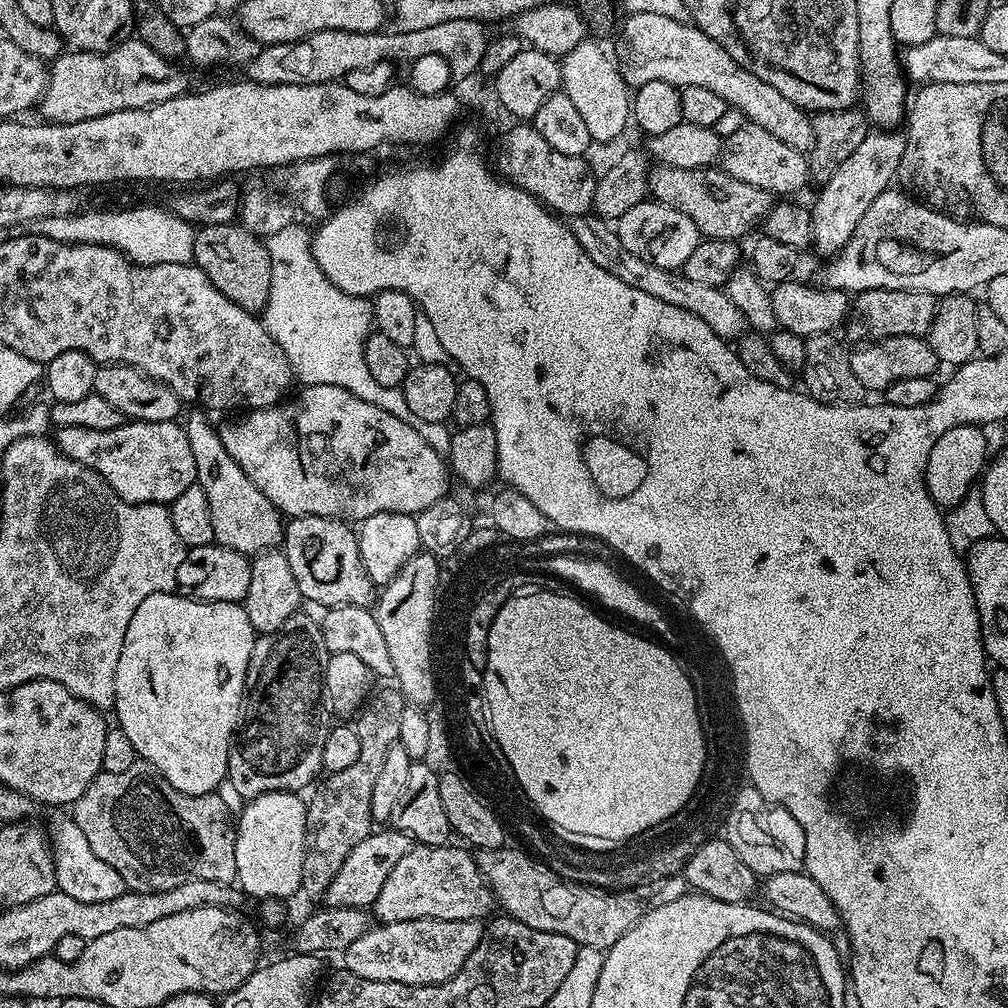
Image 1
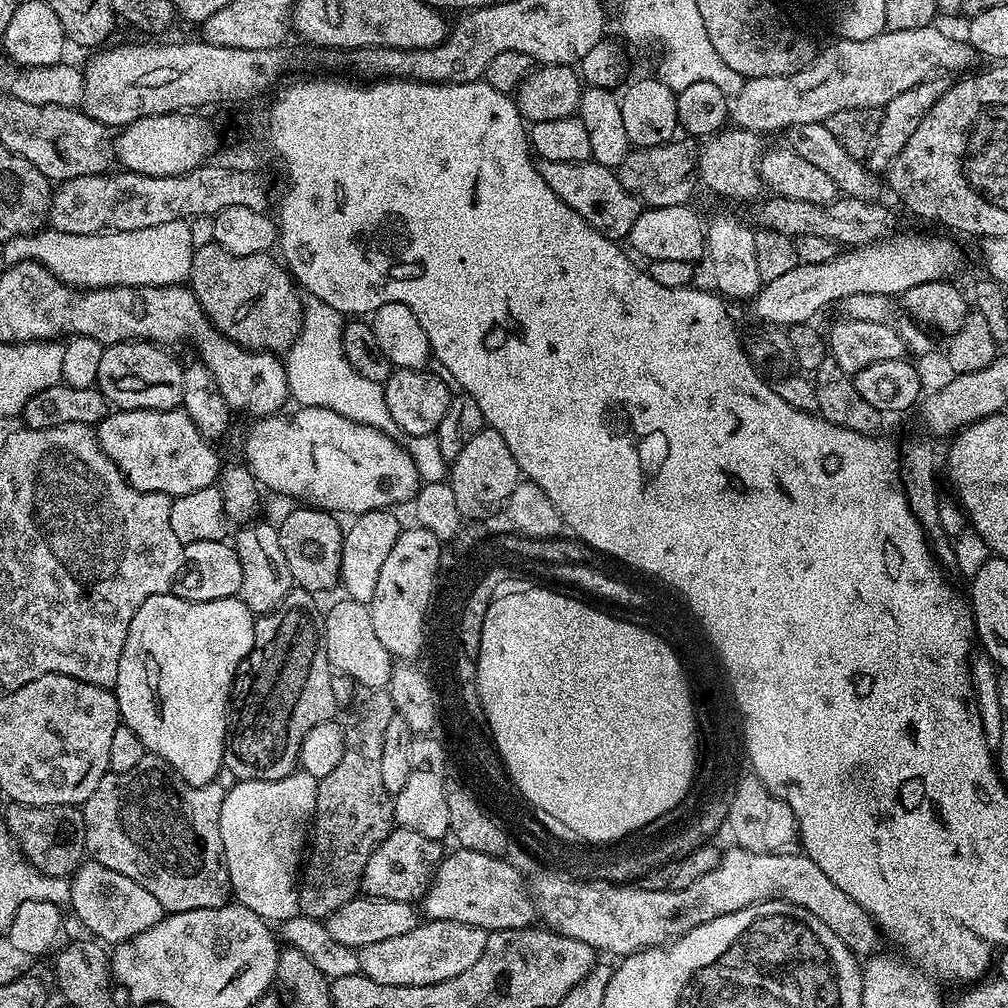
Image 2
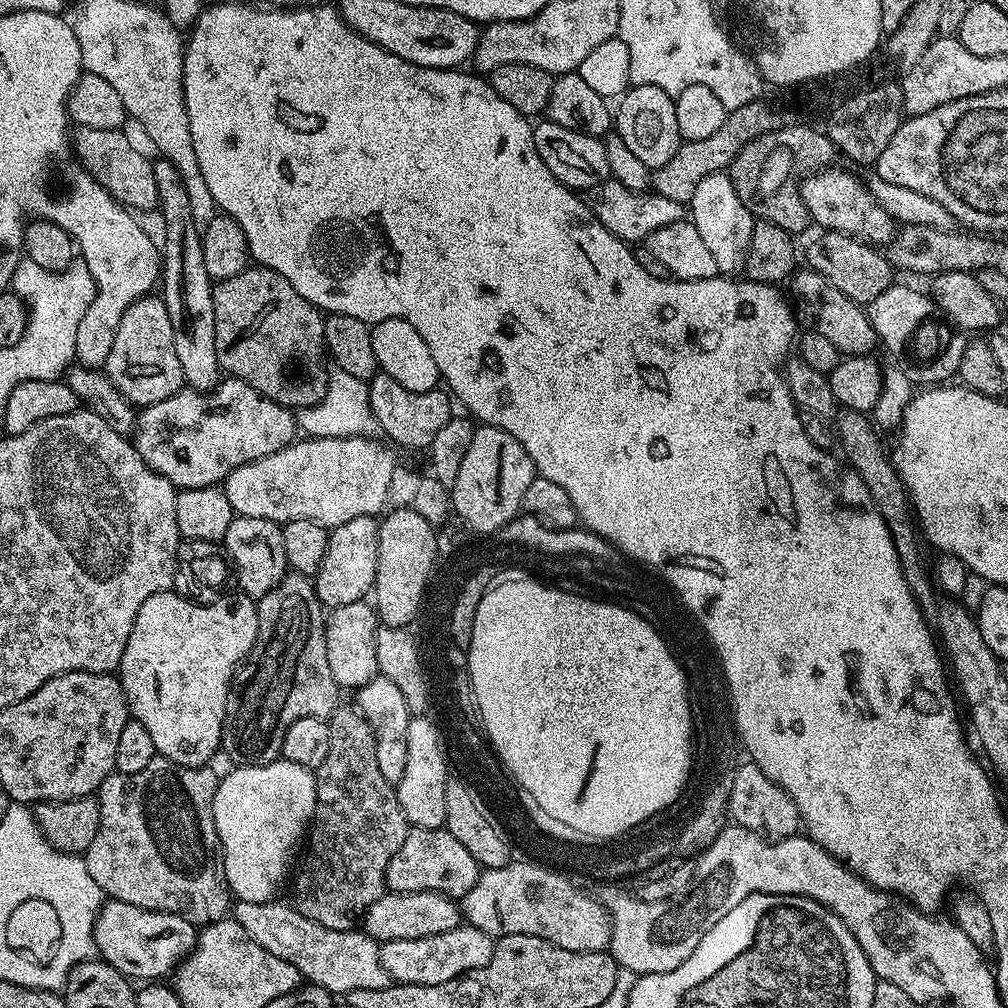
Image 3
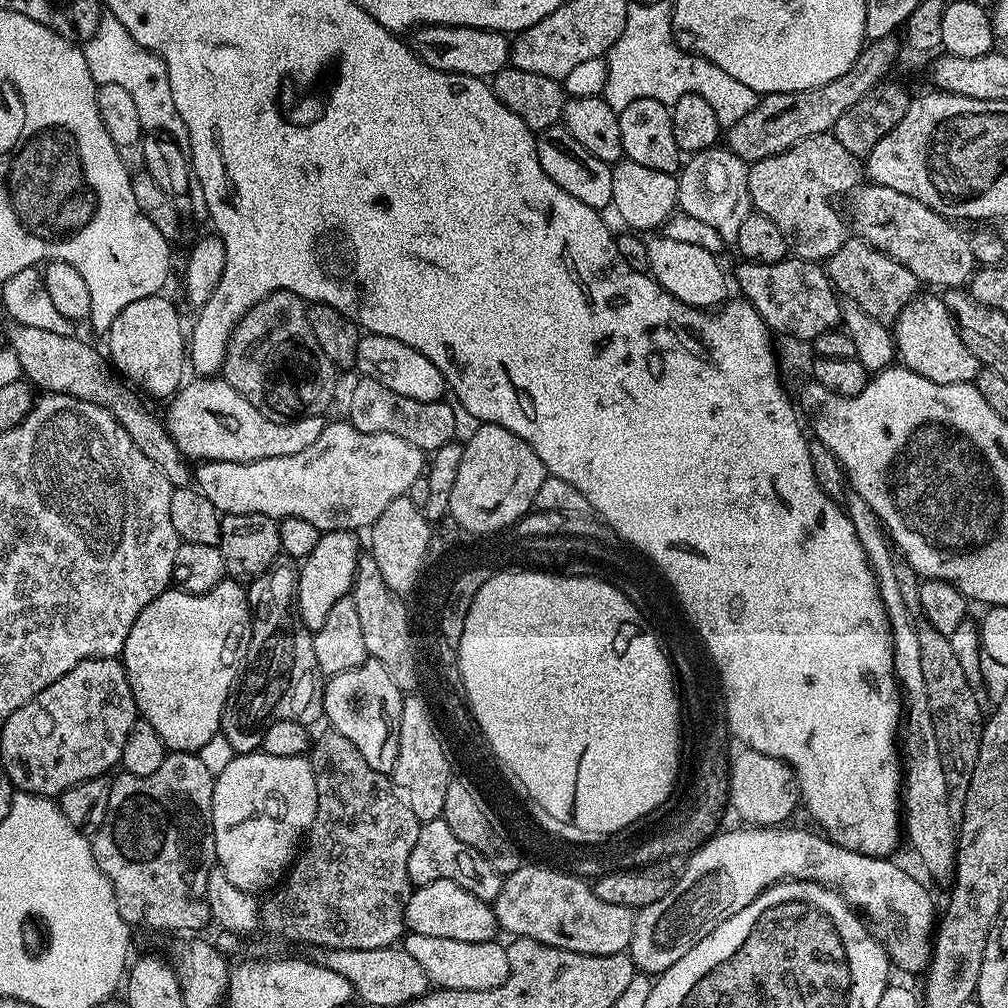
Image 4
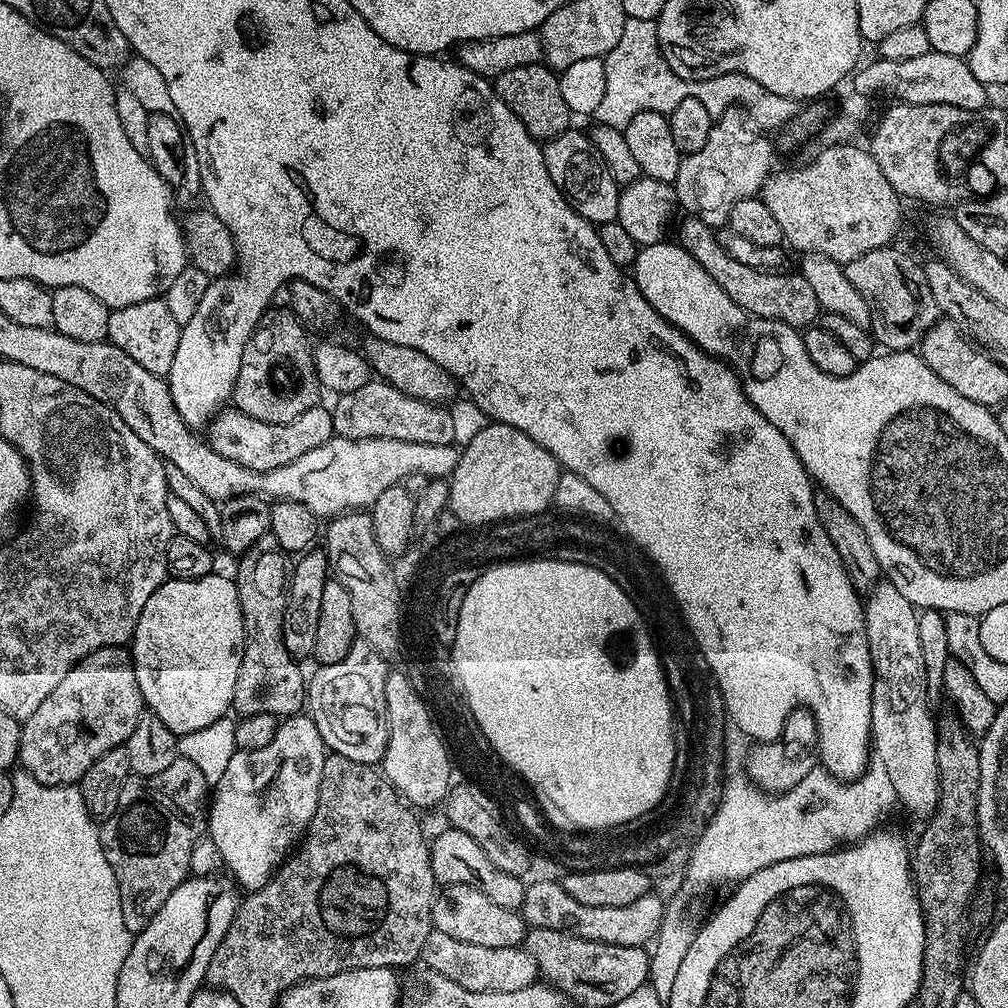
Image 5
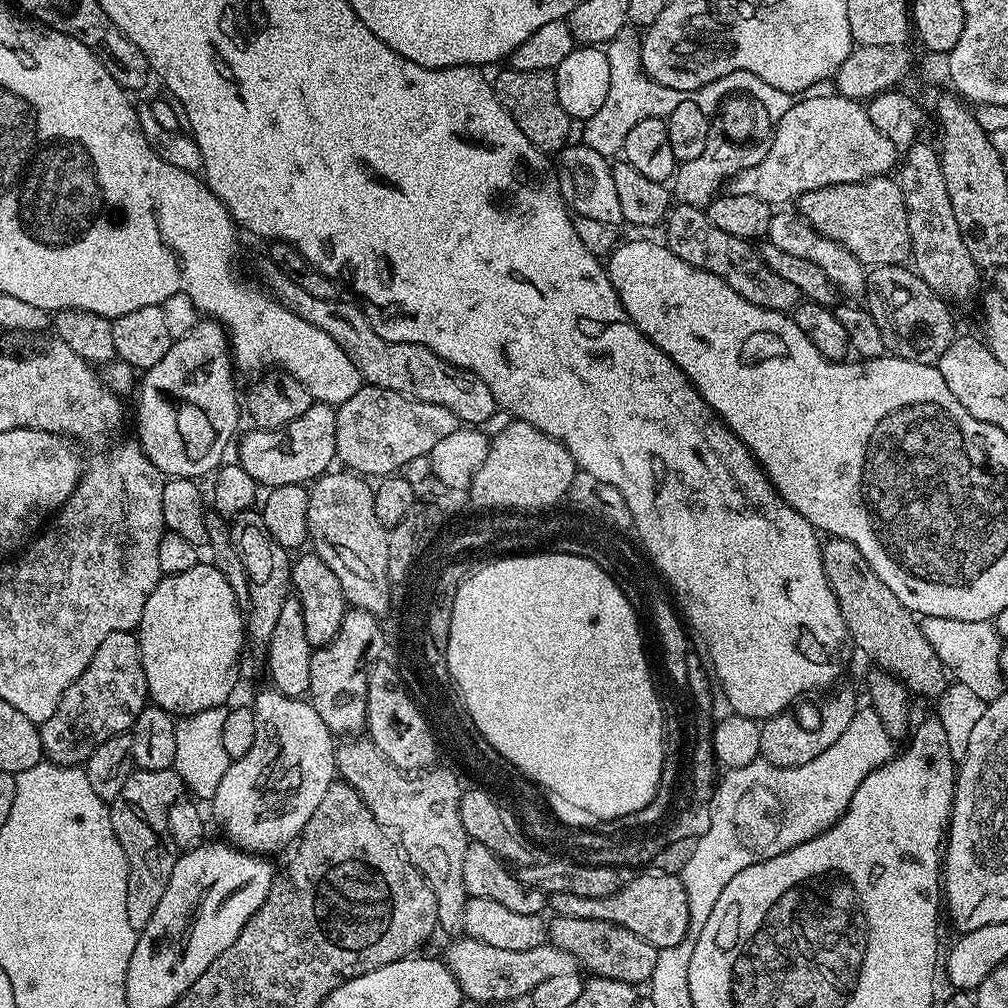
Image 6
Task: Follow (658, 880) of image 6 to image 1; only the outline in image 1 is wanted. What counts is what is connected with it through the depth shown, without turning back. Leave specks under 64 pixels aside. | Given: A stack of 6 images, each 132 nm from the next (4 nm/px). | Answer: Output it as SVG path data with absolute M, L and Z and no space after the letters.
M451 843L413 846L406 858L390 870L390 878L386 878L382 891L372 903L371 915L381 924L410 922L418 918L480 920L487 917L487 912L494 908L492 889L484 881L475 855L467 847L452 847Z

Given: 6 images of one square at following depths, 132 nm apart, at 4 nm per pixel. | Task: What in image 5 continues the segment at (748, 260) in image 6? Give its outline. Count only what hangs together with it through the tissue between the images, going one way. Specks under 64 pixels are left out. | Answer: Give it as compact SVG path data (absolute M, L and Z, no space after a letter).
M685 215L684 221L680 224L680 236L678 242L730 294L730 302L742 306L742 310L749 316L761 316L767 320L781 320L783 324L797 330L803 330L817 323L822 309L818 298L814 298L814 289L810 287L810 282L799 271L781 270L779 272L763 272L762 270L750 270L743 262L737 262L735 258L730 258L726 250L716 241L717 229L711 228L706 222L702 222L697 216Z

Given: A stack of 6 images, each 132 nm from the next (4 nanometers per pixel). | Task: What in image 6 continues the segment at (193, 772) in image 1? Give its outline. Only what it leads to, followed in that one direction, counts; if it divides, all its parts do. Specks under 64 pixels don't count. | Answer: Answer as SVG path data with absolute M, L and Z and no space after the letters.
M201 562L182 574L160 579L150 598L146 598L138 639L151 703L176 718L229 703L227 700L231 698L236 679L240 676L240 651L246 648L246 620L242 606L234 598L234 590L230 590L230 582L226 582L224 575L211 562Z

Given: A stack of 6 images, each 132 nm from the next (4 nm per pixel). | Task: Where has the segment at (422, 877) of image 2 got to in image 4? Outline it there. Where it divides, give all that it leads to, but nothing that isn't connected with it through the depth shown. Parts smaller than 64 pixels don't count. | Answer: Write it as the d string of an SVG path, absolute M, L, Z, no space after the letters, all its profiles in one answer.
M443 818L421 823L418 842L414 842L414 850L410 852L408 876L416 886L439 880L453 880L458 882L458 886L470 890L474 898L489 902L496 901L502 883L501 873L496 872L494 866L490 866L490 862L486 862L486 858L478 854L478 850L466 846L466 842L462 842L462 838L458 838L458 834L454 834L454 830L446 826Z

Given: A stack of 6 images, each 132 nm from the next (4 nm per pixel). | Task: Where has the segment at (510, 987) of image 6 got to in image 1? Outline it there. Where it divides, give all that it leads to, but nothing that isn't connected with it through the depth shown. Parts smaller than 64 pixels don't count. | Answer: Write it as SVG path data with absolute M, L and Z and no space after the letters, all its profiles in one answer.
M418 918L410 922L377 923L342 953L343 967L358 974L358 978L378 978L378 982L446 982L462 970L466 958L470 958L478 942L482 942L483 933L484 924L480 920Z

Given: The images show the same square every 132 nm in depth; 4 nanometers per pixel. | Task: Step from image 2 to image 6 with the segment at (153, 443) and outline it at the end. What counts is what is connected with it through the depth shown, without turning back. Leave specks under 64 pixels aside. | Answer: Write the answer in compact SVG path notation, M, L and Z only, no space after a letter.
M313 402L306 414L294 418L294 422L290 422L285 428L253 427L252 432L246 433L244 437L241 435L238 462L261 489L307 485L333 467L336 460L335 425L336 408L331 404Z

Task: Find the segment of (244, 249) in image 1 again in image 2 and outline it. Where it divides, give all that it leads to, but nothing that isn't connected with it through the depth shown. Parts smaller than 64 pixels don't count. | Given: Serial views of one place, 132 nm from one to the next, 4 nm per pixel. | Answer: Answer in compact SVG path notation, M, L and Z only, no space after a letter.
M213 242L193 251L187 283L208 315L208 321L223 336L246 349L287 353L302 330L301 293L287 267L275 255L263 252L235 256Z

